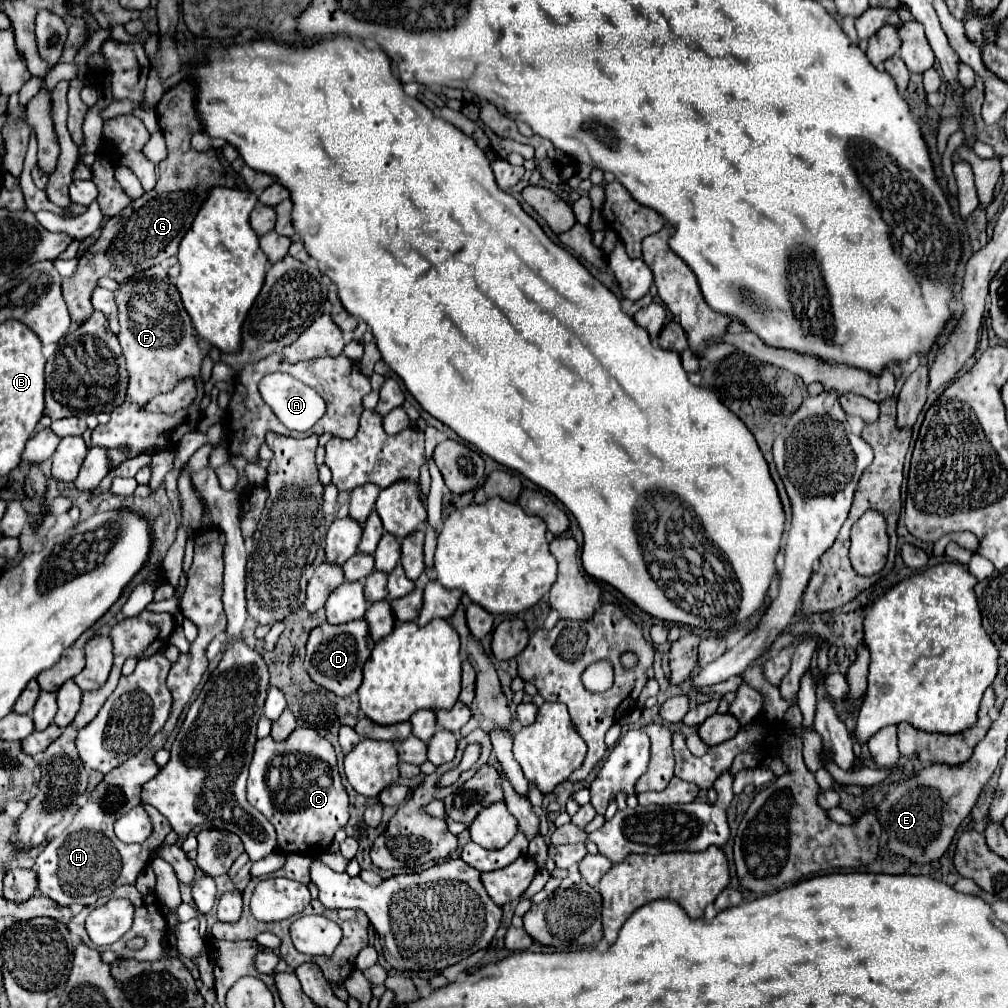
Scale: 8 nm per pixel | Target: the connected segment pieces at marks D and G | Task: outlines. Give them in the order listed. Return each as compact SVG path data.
M358 619L354 623L342 623L342 625L322 623L316 629L312 629L308 637L304 669L308 671L312 681L318 683L320 687L328 689L338 697L350 697L358 691L362 683L362 667L370 657L372 647L374 641L368 635L368 625L364 619Z
M182 81L166 91L156 105L156 115L168 149L166 159L158 165L158 183L154 189L146 191L138 199L132 199L126 209L106 221L100 237L92 245L88 245L84 255L78 259L80 263L76 277L62 281L62 295L72 321L84 323L92 315L94 307L90 303L90 295L96 289L100 277L110 277L118 283L126 283L132 275L138 275L174 257L182 237L186 235L194 221L194 215L198 213L198 207L204 203L208 189L224 185L224 169L218 163L216 151L198 153L190 145L192 135L202 129L200 119L194 113L194 85L190 81Z

